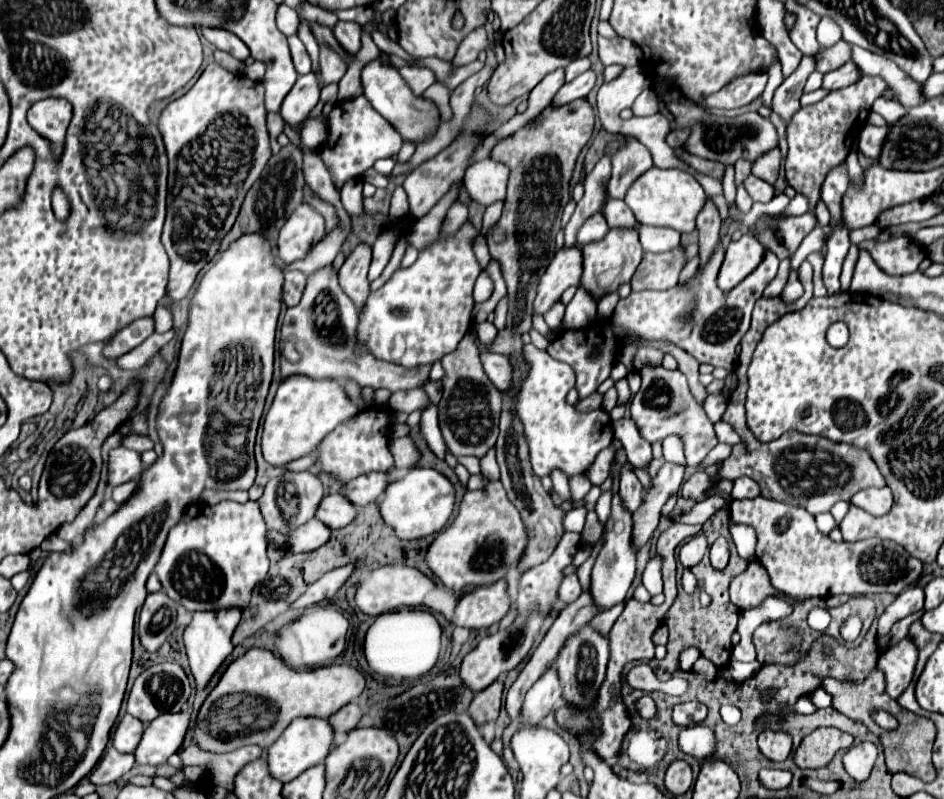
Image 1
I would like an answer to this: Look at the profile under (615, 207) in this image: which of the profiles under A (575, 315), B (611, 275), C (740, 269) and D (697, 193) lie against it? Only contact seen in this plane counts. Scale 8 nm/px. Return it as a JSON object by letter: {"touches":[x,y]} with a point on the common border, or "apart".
{"A":"apart","B":{"touches":[624,227]},"C":"apart","D":{"touches":[631,211]}}

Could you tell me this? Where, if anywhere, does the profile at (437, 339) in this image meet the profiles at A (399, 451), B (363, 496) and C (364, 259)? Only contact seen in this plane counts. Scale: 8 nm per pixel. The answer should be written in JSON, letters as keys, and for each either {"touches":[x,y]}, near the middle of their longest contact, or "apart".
{"A":"apart","B":"apart","C":{"touches":[365,300]}}

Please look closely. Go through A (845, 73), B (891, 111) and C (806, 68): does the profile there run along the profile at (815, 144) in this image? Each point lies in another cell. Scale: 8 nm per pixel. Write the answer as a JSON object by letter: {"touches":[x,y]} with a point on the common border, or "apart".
{"A":{"touches":[845,86]},"B":{"touches":[874,101]},"C":{"touches":[795,112]}}

